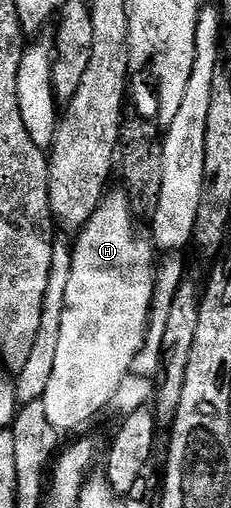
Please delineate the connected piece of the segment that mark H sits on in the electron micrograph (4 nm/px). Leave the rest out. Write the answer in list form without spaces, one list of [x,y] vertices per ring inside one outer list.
[[[109,189],[105,193],[104,201],[94,212],[84,229],[79,231],[77,242],[74,242],[72,252],[72,267],[70,268],[70,284],[66,287],[66,304],[62,308],[62,332],[58,332],[58,344],[54,352],[54,372],[50,372],[50,384],[46,384],[43,402],[46,406],[46,418],[53,425],[53,428],[59,432],[65,430],[76,430],[79,426],[84,426],[99,410],[107,411],[112,405],[112,397],[118,391],[118,386],[122,380],[131,374],[131,364],[134,363],[138,352],[141,352],[144,341],[147,340],[148,322],[151,316],[152,301],[154,300],[156,274],[158,267],[157,251],[153,243],[147,237],[140,238],[136,231],[138,219],[132,212],[132,206],[128,203],[128,195],[123,189]]]

